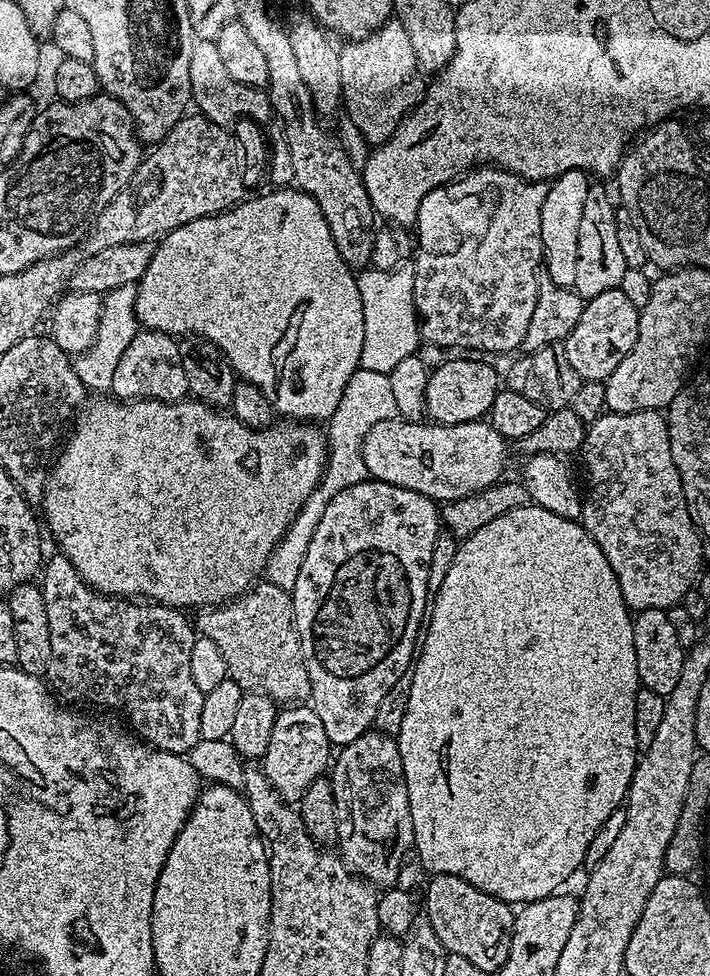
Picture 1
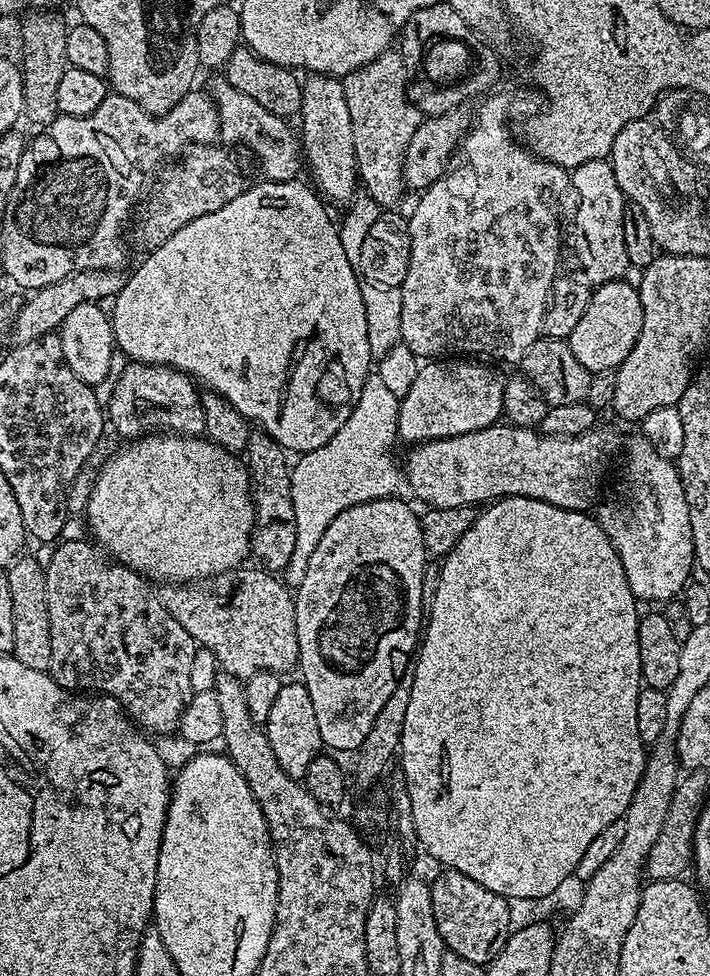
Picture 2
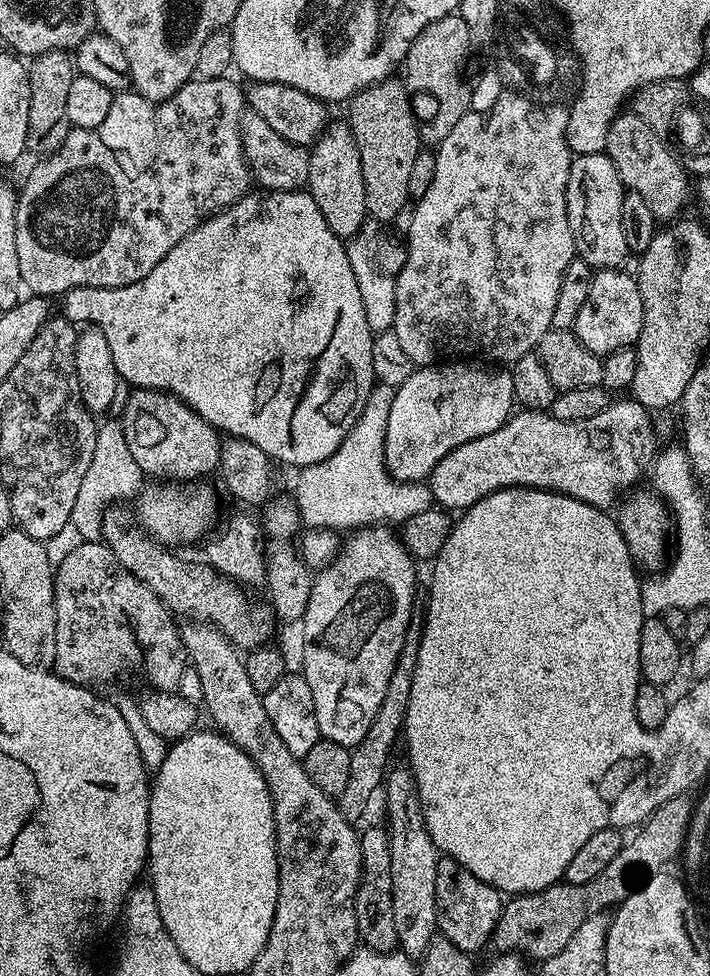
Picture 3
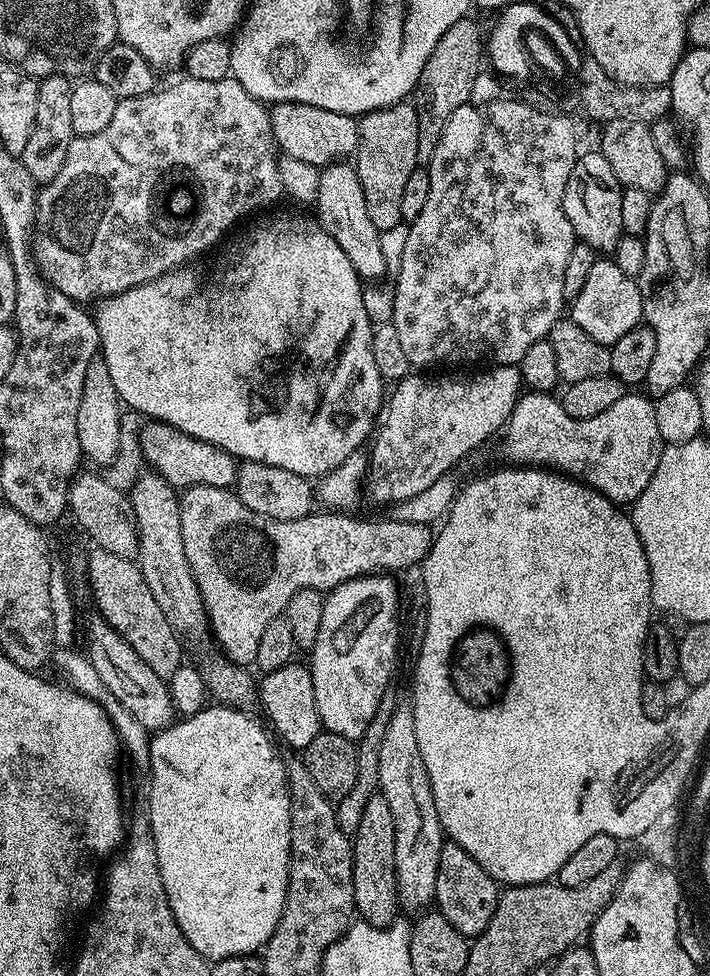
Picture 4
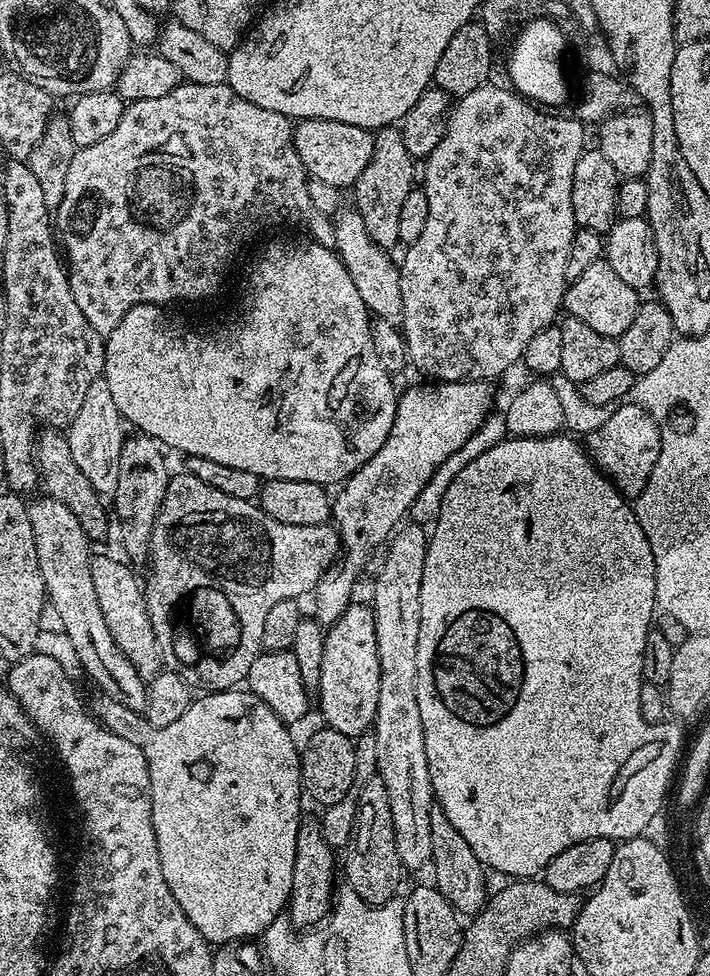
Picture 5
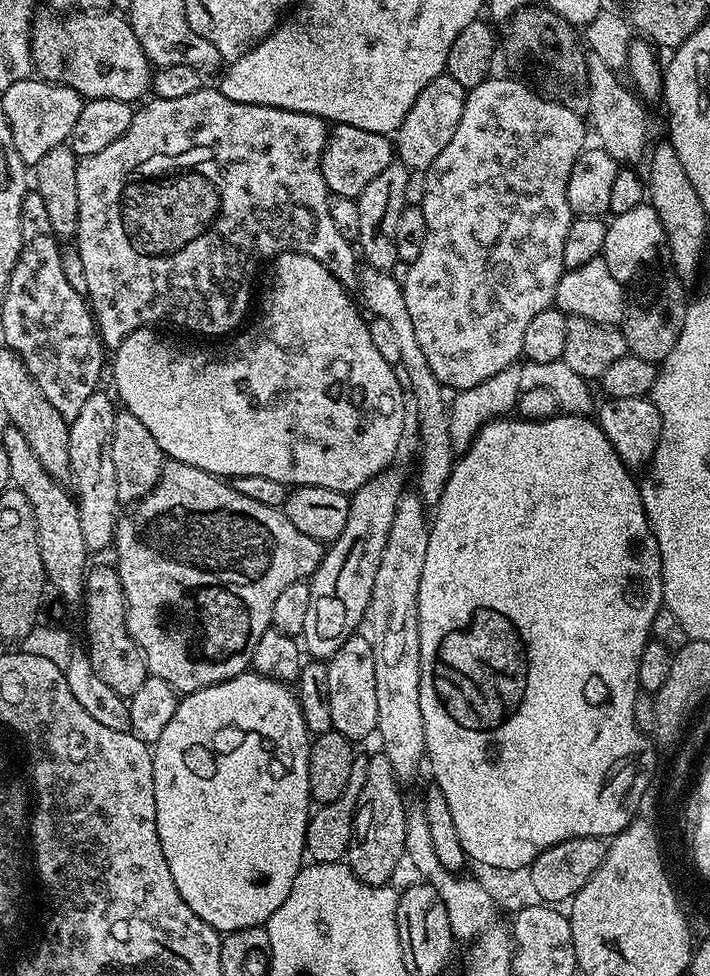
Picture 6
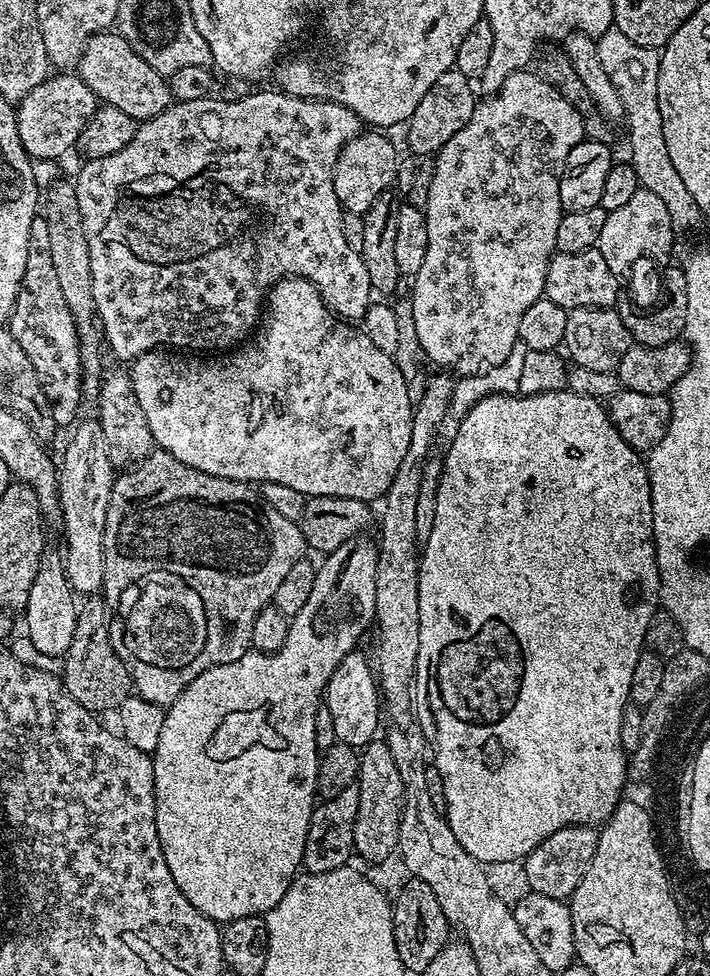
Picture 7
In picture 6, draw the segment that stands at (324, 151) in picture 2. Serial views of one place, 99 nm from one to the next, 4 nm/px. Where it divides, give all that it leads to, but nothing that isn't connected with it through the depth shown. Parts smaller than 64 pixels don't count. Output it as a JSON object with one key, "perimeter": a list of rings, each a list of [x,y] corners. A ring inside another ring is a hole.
{"perimeter":[[[361,267],[358,272],[359,299],[364,299],[363,307],[375,318],[383,318],[394,329],[398,341],[403,379],[407,391],[416,399],[416,428],[420,431],[420,469],[416,472],[415,491],[425,509],[434,510],[442,498],[442,490],[446,490],[446,482],[452,473],[454,453],[448,429],[449,401],[444,400],[446,389],[434,378],[434,370],[426,366],[426,354],[422,354],[422,346],[418,346],[418,338],[414,335],[414,326],[410,323],[410,310],[406,310],[406,298],[399,279],[392,277],[391,271],[383,272],[377,268]]]}

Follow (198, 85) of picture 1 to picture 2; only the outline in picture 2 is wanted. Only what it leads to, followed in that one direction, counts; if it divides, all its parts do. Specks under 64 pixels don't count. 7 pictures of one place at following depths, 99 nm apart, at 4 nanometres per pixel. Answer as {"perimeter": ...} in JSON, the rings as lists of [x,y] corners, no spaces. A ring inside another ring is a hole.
{"perimeter":[[[220,78],[210,87],[212,101],[219,114],[219,139],[228,146],[242,144],[246,146],[261,162],[260,166],[267,179],[288,181],[295,179],[302,168],[302,146],[297,133],[287,125],[287,119],[271,113],[254,98],[242,94],[242,90],[234,90],[227,78]]]}

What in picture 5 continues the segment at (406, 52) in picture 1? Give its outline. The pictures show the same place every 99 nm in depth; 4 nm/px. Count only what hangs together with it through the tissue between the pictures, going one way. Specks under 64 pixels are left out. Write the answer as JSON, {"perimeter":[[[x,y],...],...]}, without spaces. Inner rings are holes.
{"perimeter":[[[399,127],[381,128],[375,133],[375,138],[374,154],[354,185],[354,207],[358,214],[362,214],[362,222],[366,222],[366,234],[370,234],[378,246],[392,250],[400,244],[398,213],[402,211],[402,201],[406,199],[406,194],[410,194],[414,186],[414,159],[406,148],[404,133]]]}

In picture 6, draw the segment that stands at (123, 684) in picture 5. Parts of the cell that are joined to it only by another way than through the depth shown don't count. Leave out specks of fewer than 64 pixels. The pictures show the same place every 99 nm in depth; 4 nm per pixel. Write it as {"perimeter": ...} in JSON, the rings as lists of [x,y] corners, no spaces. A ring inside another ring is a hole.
{"perimeter":[[[5,427],[2,442],[6,446],[6,459],[10,461],[11,487],[22,490],[32,507],[36,533],[38,534],[38,550],[42,554],[44,574],[47,583],[60,596],[68,600],[79,601],[83,597],[84,581],[90,567],[90,553],[86,546],[86,538],[82,538],[82,522],[76,509],[76,501],[64,489],[65,485],[59,480],[50,478],[42,462],[30,450],[30,442],[17,429]]]}

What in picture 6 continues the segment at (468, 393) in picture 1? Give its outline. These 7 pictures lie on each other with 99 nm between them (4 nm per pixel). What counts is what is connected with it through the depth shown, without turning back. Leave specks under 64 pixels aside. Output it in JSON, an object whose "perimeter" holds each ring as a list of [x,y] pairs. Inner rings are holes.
{"perimeter":[[[389,466],[378,475],[370,477],[358,491],[351,493],[346,514],[346,526],[342,526],[340,537],[327,545],[320,565],[316,567],[316,571],[310,577],[312,586],[310,610],[306,610],[306,626],[302,633],[302,644],[309,657],[332,657],[345,644],[349,636],[361,627],[374,586],[374,574],[378,574],[378,562],[382,562],[382,550],[386,550],[386,538],[390,534],[390,526],[394,522],[394,510],[398,506],[401,494],[405,491],[406,484],[404,484],[403,474],[396,469],[396,466]]]}

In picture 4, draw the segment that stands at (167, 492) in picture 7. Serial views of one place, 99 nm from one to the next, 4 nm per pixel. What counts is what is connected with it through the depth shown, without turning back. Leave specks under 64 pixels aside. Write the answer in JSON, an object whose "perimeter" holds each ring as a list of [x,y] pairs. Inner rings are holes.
{"perimeter":[[[194,486],[183,489],[179,493],[180,501],[180,530],[182,532],[182,546],[186,554],[186,562],[190,564],[190,570],[196,579],[196,585],[200,591],[200,596],[204,600],[204,608],[208,611],[208,628],[216,635],[216,640],[220,643],[219,651],[238,665],[248,666],[255,661],[258,654],[258,642],[262,638],[262,630],[275,616],[281,615],[284,607],[298,594],[298,590],[303,588],[313,588],[325,594],[337,588],[342,582],[353,580],[359,576],[371,576],[373,574],[397,574],[403,568],[412,568],[423,565],[426,554],[432,545],[434,535],[433,529],[427,524],[415,524],[406,518],[400,520],[355,520],[352,514],[345,514],[340,510],[316,510],[311,516],[298,518],[290,522],[281,520],[271,520],[265,516],[254,514],[244,503],[236,497],[235,491],[226,488],[215,488],[214,486]]]}

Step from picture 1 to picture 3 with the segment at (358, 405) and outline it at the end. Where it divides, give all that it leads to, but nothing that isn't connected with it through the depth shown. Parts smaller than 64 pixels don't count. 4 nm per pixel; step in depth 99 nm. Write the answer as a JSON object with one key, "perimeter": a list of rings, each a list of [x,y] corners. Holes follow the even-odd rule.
{"perimeter":[[[382,383],[373,386],[358,422],[354,422],[346,438],[342,438],[342,446],[338,446],[330,458],[315,460],[295,473],[294,499],[300,507],[301,521],[309,529],[355,530],[374,524],[400,526],[414,518],[414,514],[422,514],[422,510],[433,507],[427,483],[395,480],[386,470],[386,418],[390,418],[393,391]]]}

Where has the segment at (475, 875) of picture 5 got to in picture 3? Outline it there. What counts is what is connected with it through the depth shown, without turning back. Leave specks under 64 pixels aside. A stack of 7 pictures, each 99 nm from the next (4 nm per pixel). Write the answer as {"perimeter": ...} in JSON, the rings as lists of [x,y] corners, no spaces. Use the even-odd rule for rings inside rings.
{"perimeter":[[[451,858],[436,861],[436,926],[439,935],[445,936],[462,950],[476,954],[479,948],[488,948],[496,923],[502,911],[502,896],[482,878],[474,878],[466,866]]]}

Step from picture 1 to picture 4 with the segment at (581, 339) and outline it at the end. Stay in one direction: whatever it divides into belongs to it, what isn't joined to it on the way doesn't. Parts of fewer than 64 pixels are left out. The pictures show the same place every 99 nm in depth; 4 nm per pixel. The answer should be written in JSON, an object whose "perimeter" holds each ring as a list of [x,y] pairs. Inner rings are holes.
{"perimeter":[[[597,258],[594,266],[590,266],[590,274],[582,285],[582,290],[570,302],[570,318],[594,342],[611,346],[622,338],[622,334],[630,334],[630,330],[641,327],[644,319],[644,299],[640,293],[639,283],[633,277],[622,274],[618,270],[615,259]]]}

